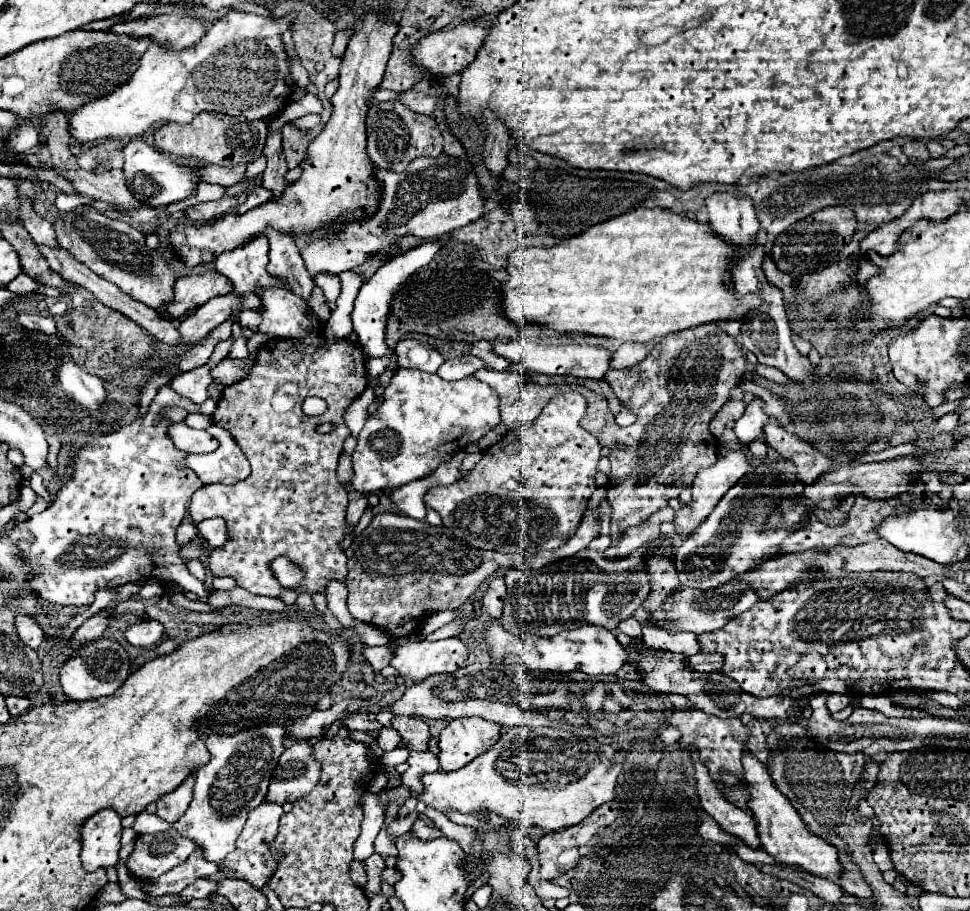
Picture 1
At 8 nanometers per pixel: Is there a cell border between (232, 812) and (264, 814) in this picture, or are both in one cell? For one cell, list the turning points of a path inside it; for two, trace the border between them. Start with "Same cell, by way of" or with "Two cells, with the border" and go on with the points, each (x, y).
Two cells, with the border (225, 866), (224, 860), (227, 855), (235, 850), (239, 836), (243, 829), (247, 827), (250, 812), (254, 811), (255, 807), (259, 807), (266, 800)

